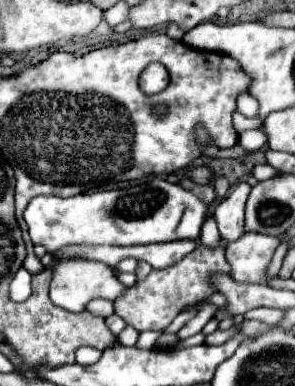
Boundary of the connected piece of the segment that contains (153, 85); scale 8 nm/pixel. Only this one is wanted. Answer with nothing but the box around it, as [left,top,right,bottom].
[139,63,169,94]

